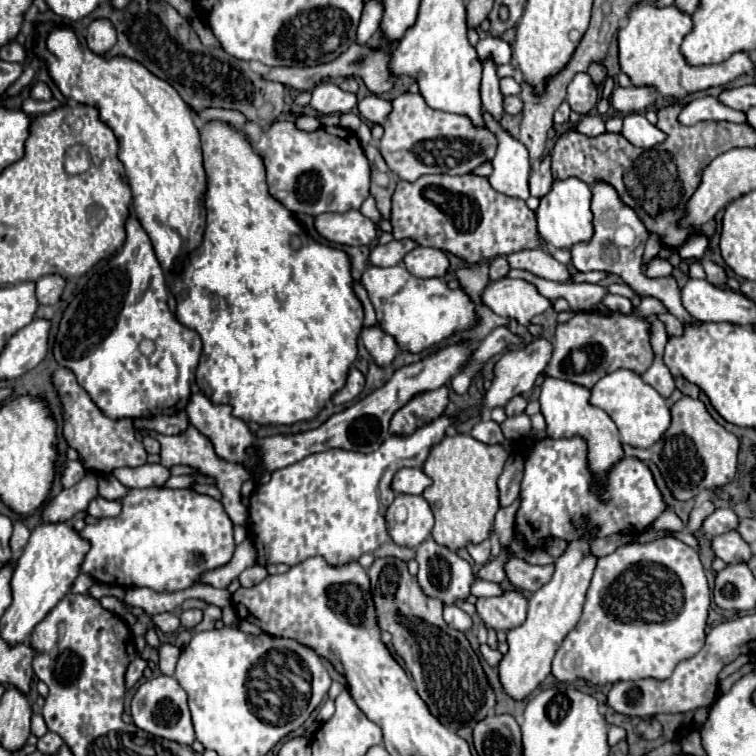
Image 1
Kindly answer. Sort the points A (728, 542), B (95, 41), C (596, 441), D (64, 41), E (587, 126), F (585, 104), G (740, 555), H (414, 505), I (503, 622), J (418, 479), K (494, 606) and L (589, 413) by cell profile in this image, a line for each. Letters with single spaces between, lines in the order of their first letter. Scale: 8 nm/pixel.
A G
B
C L
D
E
F
H
I K
J

